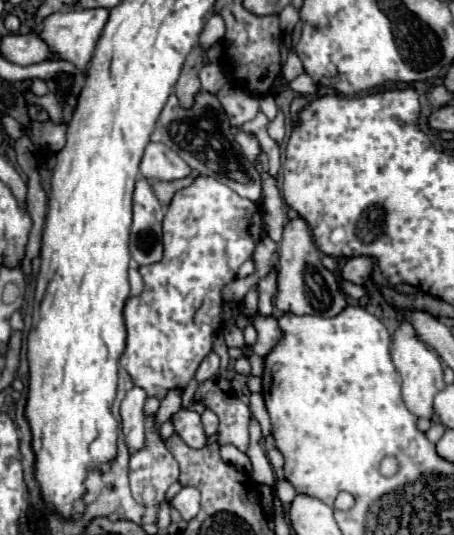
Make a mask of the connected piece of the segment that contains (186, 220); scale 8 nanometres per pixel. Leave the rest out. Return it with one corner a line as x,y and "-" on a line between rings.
194,177
194,181
176,191
162,229
164,253
160,263
140,267
144,279
144,291
138,297
128,297
124,303
124,325
126,325
126,349
120,357
120,365
130,375
132,383
146,391
148,397
164,399
172,389
186,389
190,379
194,379
198,365
212,351
212,339
222,327
222,287
236,279
238,267
252,259
256,243
262,239
264,223
260,205
242,199
224,183
212,177

